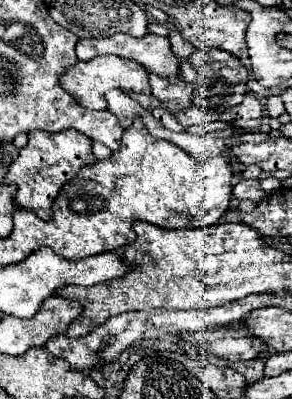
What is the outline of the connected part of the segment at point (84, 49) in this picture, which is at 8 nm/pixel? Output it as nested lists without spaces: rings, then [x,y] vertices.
[[[111,35],[103,39],[79,39],[77,41],[77,57],[87,61],[97,55],[119,55],[125,59],[133,59],[143,65],[147,71],[171,77],[179,73],[179,59],[173,55],[167,37],[143,35],[139,39],[131,35]]]

